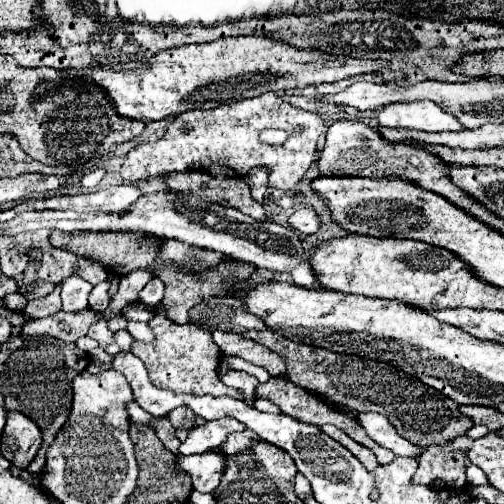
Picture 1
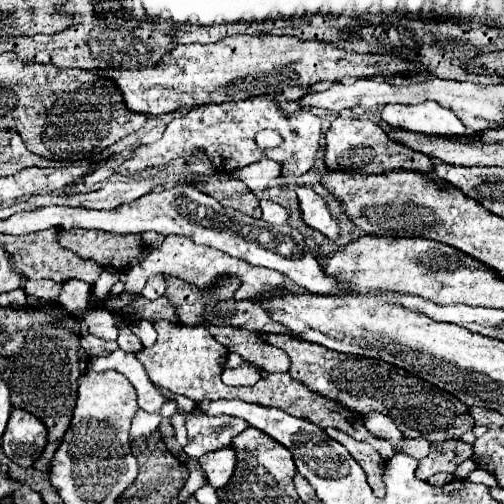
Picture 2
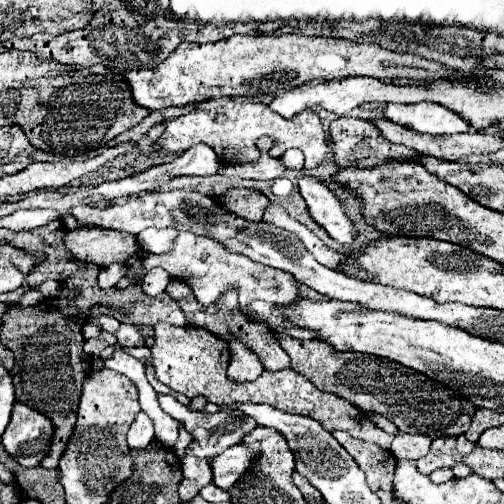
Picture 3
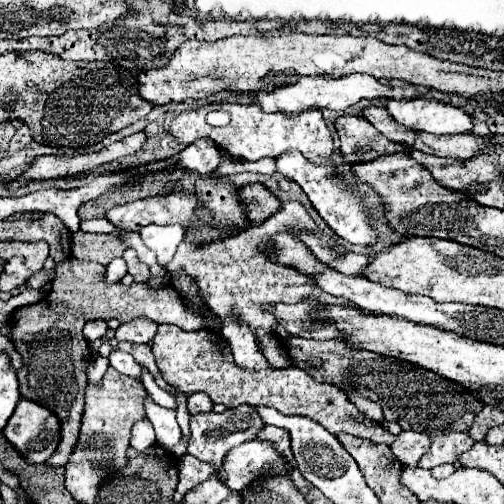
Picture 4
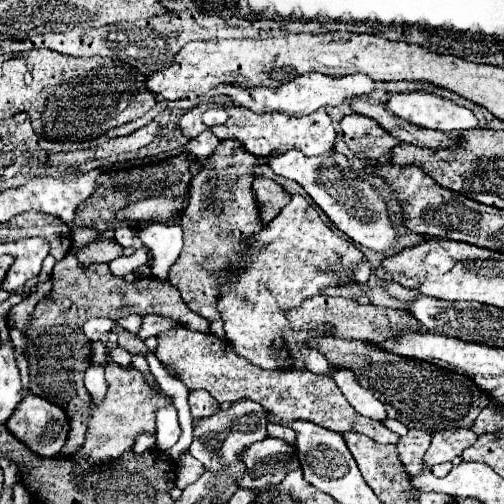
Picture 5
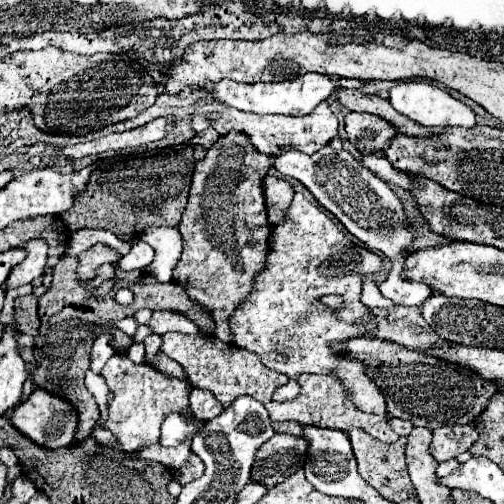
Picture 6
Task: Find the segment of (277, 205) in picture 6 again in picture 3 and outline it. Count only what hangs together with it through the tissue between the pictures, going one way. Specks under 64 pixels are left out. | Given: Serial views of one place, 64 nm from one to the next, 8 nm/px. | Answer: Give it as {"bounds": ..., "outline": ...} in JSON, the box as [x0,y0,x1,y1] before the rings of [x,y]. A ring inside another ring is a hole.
{"bounds":[220,188,268,222],"outline":[[[228,188],[220,196],[220,200],[228,210],[254,222],[260,222],[264,208],[268,206],[268,198],[264,194],[260,194],[258,190],[248,190],[248,188]]]}

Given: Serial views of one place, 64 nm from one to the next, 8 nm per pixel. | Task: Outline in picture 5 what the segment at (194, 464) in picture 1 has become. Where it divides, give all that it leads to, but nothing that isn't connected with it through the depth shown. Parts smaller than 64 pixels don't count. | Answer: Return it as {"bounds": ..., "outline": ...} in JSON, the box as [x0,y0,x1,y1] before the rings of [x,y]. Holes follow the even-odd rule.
{"bounds":[238,438,300,490],"outline":[[[276,438],[250,444],[240,452],[240,460],[246,472],[238,480],[238,488],[248,490],[260,490],[280,484],[290,470],[300,468],[294,446],[282,444],[282,440]]]}

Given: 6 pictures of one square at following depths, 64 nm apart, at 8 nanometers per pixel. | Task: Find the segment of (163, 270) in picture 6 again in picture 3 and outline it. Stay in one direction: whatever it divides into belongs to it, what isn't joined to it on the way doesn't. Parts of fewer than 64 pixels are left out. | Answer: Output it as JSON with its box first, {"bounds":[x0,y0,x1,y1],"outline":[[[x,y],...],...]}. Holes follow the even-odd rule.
{"bounds":[138,228,178,254],"outline":[[[148,228],[148,230],[144,230],[144,232],[138,234],[138,242],[140,242],[140,246],[142,246],[144,250],[148,250],[148,252],[164,254],[164,252],[170,248],[170,244],[172,244],[172,240],[176,238],[176,234],[178,234],[178,232],[172,232],[172,230],[166,230],[166,228],[162,228],[162,230]]]}

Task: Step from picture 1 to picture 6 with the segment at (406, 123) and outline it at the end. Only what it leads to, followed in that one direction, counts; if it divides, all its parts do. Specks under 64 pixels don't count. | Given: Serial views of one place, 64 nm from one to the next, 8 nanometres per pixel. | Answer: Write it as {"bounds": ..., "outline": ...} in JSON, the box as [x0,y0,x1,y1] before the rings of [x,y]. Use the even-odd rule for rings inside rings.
{"bounds":[388,82,476,128],"outline":[[[402,82],[390,90],[388,100],[394,110],[398,110],[400,114],[404,114],[410,120],[414,120],[422,126],[428,126],[428,128],[448,128],[448,126],[472,128],[472,126],[476,126],[476,116],[464,102],[452,98],[448,92],[434,88],[426,82]]]}

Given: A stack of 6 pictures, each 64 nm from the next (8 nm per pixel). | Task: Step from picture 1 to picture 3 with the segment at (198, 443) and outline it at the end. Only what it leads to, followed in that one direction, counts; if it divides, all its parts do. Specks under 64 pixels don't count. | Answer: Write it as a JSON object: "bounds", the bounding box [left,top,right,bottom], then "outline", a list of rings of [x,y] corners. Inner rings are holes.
{"bounds":[160,394,256,458],"outline":[[[160,394],[160,406],[166,414],[170,414],[172,418],[178,418],[186,430],[190,430],[190,436],[194,440],[186,448],[186,454],[198,456],[198,458],[212,458],[212,456],[216,456],[216,452],[224,452],[224,448],[238,444],[242,440],[242,436],[246,436],[256,426],[256,422],[248,420],[248,416],[242,416],[242,412],[228,412],[228,410],[220,410],[216,414],[194,412],[194,410],[182,406],[176,398],[164,396],[164,394]]]}

